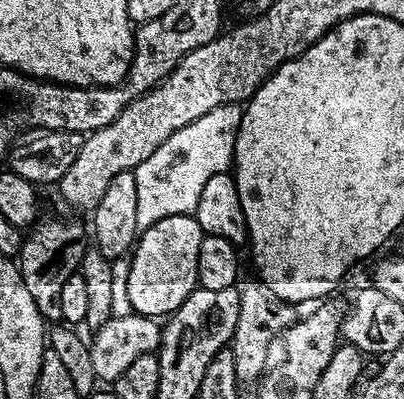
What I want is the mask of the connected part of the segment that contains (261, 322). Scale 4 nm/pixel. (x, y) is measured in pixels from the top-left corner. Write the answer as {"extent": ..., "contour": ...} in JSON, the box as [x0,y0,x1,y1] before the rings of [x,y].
{"extent":[232,280,295,382],"contour":[[[243,280],[237,286],[240,295],[240,315],[236,319],[236,331],[232,338],[232,348],[236,359],[236,371],[239,382],[257,382],[266,371],[266,366],[272,357],[272,342],[283,333],[288,326],[294,324],[295,306],[291,302],[280,299],[268,291],[262,281]]]}

